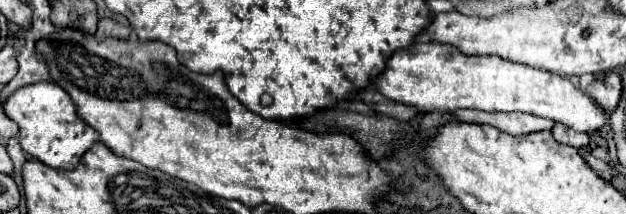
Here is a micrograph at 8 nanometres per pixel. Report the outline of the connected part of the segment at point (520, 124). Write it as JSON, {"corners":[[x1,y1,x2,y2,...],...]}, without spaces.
{"corners":[[454,110,452,116,464,122,474,122,474,124,490,124,498,126,500,130,520,136,520,134,530,134,538,130,552,130,554,122,548,118,536,118,534,114,504,114,504,112,480,112,480,110]]}

